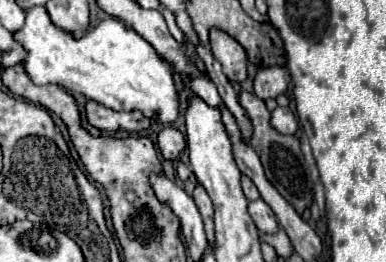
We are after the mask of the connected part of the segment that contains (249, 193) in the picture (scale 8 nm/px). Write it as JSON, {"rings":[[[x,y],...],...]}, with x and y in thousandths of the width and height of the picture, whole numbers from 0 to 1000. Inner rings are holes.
{"rings":[[[624,676],[624,706],[630,706],[630,737],[635,737],[635,752],[645,760],[645,767],[666,767],[676,744],[671,744],[671,729],[666,729],[666,714],[655,706],[655,691],[645,683],[645,676]]]}

